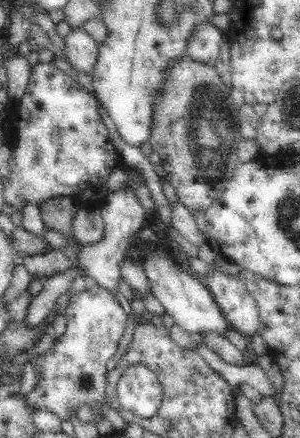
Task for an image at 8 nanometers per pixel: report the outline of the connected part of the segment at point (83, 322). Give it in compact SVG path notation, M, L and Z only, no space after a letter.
M87 284L85 290L72 294L67 307L67 326L64 335L43 356L32 360L32 365L42 374L37 386L25 396L25 402L32 408L48 408L60 419L68 419L70 409L78 409L81 403L101 403L105 398L106 364L116 352L119 340L127 324L128 315L115 293L97 284Z

